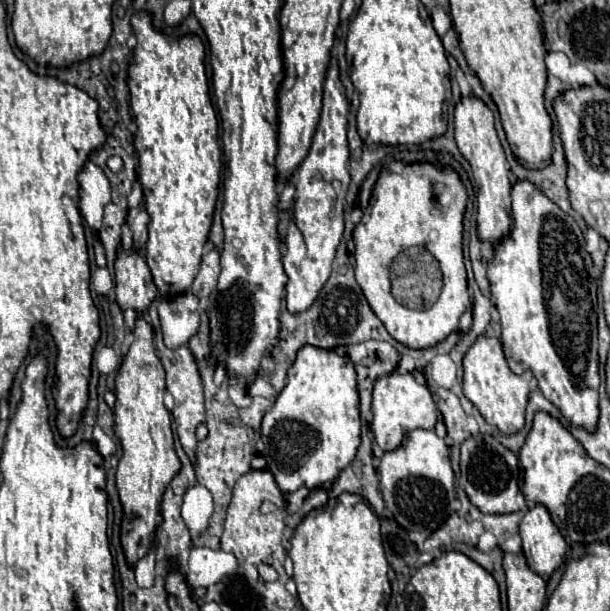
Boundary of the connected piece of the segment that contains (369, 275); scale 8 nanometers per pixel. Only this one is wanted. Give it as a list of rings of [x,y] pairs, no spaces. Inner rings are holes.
[[[393,161],[383,167],[371,193],[371,201],[353,231],[355,243],[355,279],[361,285],[371,309],[383,321],[385,329],[399,343],[423,349],[443,341],[451,331],[457,329],[459,317],[469,305],[471,297],[467,291],[467,273],[463,265],[463,215],[467,205],[467,189],[459,173],[453,167],[439,169],[433,163],[405,163]],[[431,183],[445,183],[441,203],[447,205],[445,217],[431,215]],[[411,245],[425,245],[427,251],[439,261],[443,273],[443,291],[439,299],[421,311],[399,305],[391,295],[389,285],[389,263],[393,257]]]

